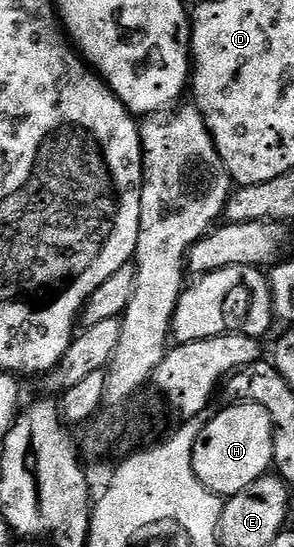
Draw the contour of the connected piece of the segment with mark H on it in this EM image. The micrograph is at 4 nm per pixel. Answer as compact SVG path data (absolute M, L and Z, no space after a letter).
M235 401L230 405L234 406L220 411L211 422L203 425L192 452L192 468L200 484L223 500L236 492L244 492L248 484L267 477L274 464L274 425L268 412L264 412L260 404L251 402Z

